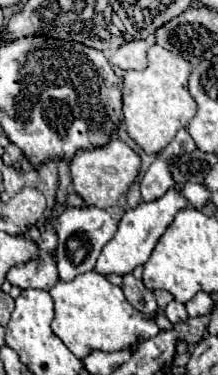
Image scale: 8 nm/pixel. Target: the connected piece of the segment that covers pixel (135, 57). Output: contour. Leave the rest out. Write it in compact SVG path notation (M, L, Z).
M129 41L121 45L111 57L111 65L121 69L141 71L147 65L147 41Z

